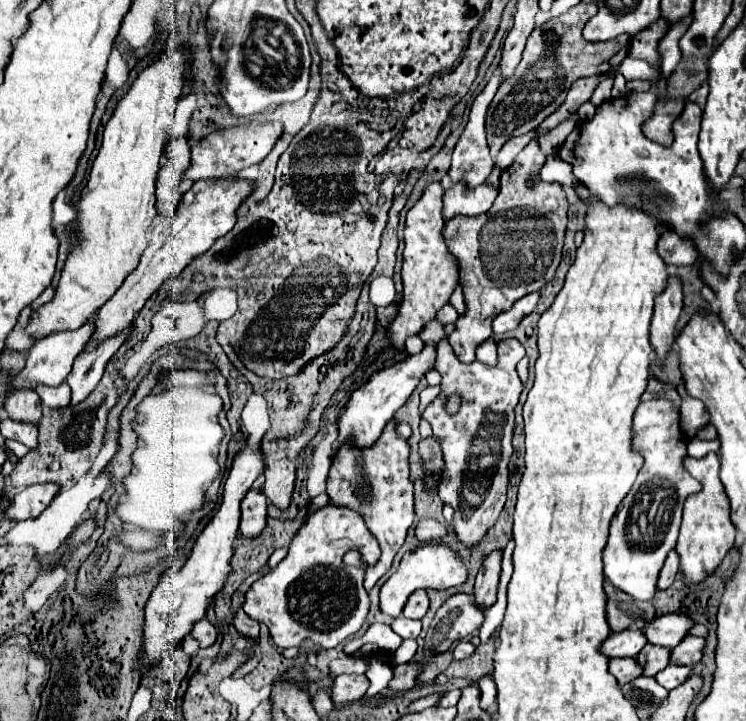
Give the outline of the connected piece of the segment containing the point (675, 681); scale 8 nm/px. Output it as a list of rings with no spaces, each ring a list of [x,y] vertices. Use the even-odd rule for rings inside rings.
[[[669,664],[665,670],[661,670],[655,678],[657,682],[667,688],[667,690],[673,690],[677,686],[681,686],[687,678],[691,676],[691,668],[689,666],[679,666],[679,664]]]

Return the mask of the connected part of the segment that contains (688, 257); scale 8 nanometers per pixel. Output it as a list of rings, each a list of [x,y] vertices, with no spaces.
[[[663,230],[659,254],[669,266],[691,266],[697,262],[697,246],[693,246],[693,238],[681,238],[681,234],[673,230]]]

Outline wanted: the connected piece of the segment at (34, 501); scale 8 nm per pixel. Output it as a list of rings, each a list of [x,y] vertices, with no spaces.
[[[49,482],[49,484],[33,484],[19,494],[15,494],[13,504],[5,510],[5,516],[9,520],[29,520],[37,518],[57,496],[61,486]]]

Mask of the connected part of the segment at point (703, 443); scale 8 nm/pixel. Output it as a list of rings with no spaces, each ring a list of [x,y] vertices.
[[[691,438],[689,440],[689,456],[695,456],[695,458],[703,458],[707,452],[717,452],[721,446],[715,440],[701,440],[701,438]]]

